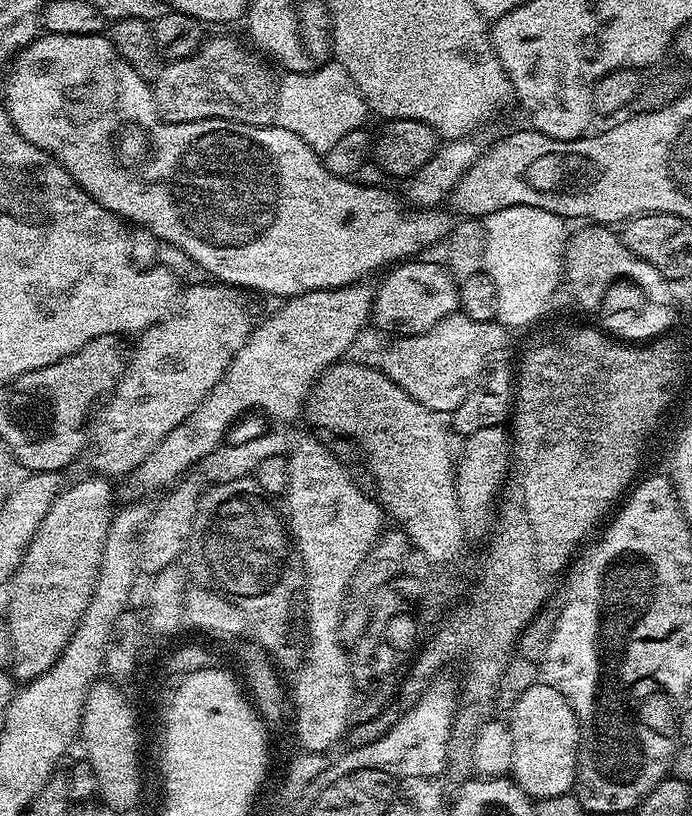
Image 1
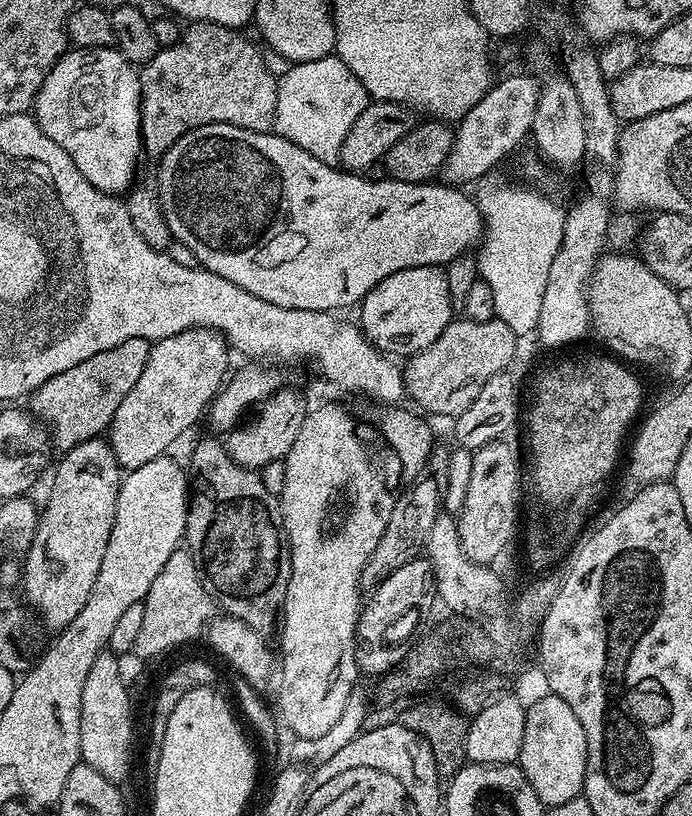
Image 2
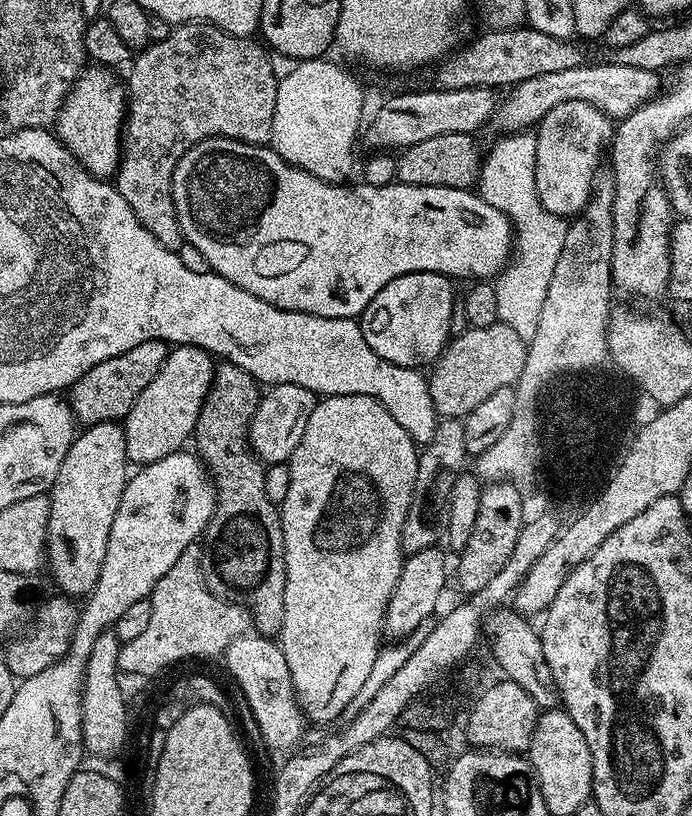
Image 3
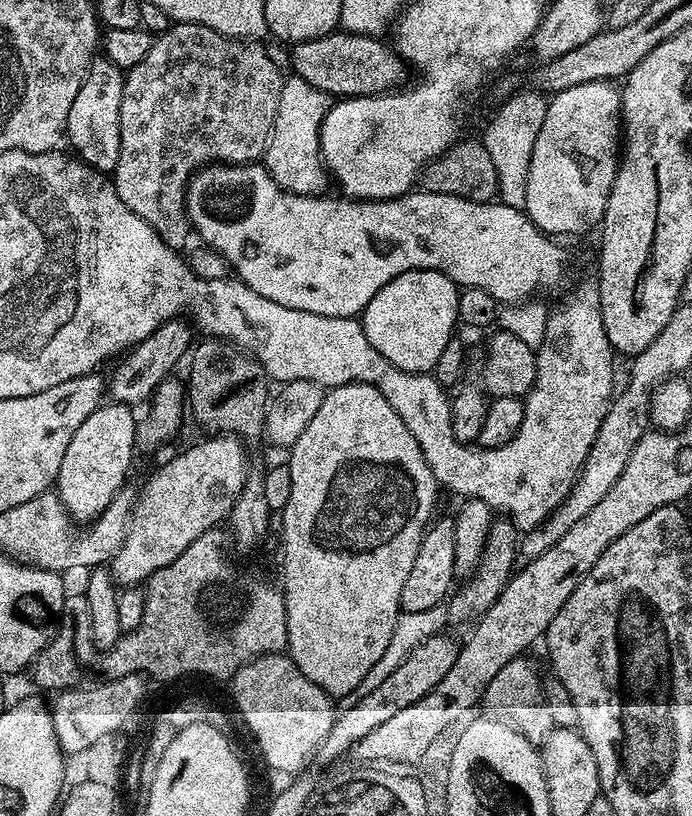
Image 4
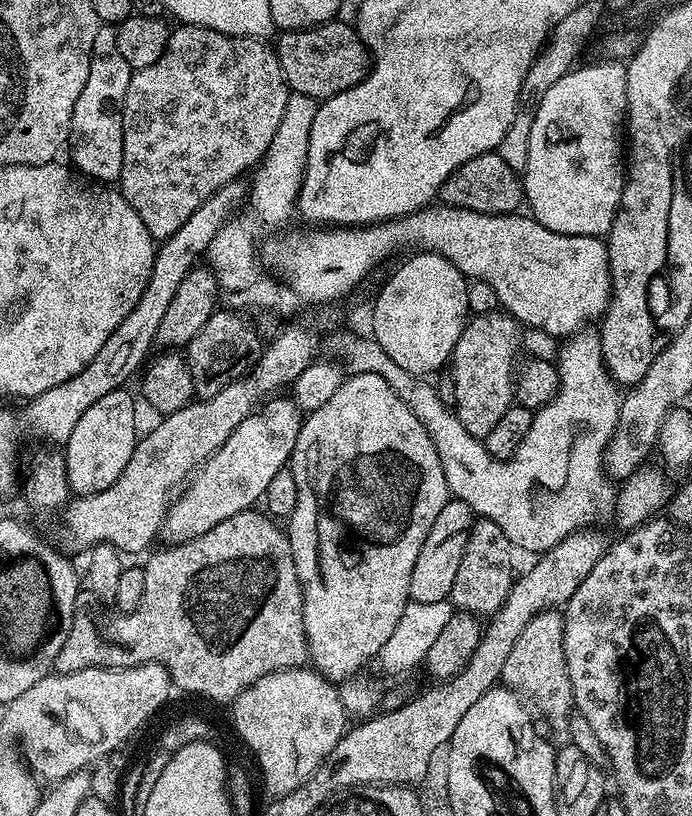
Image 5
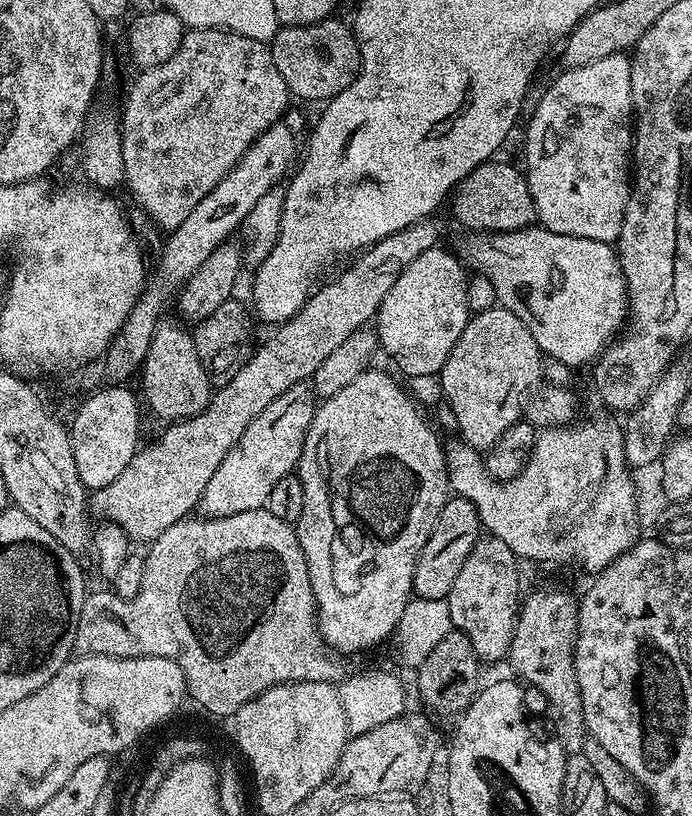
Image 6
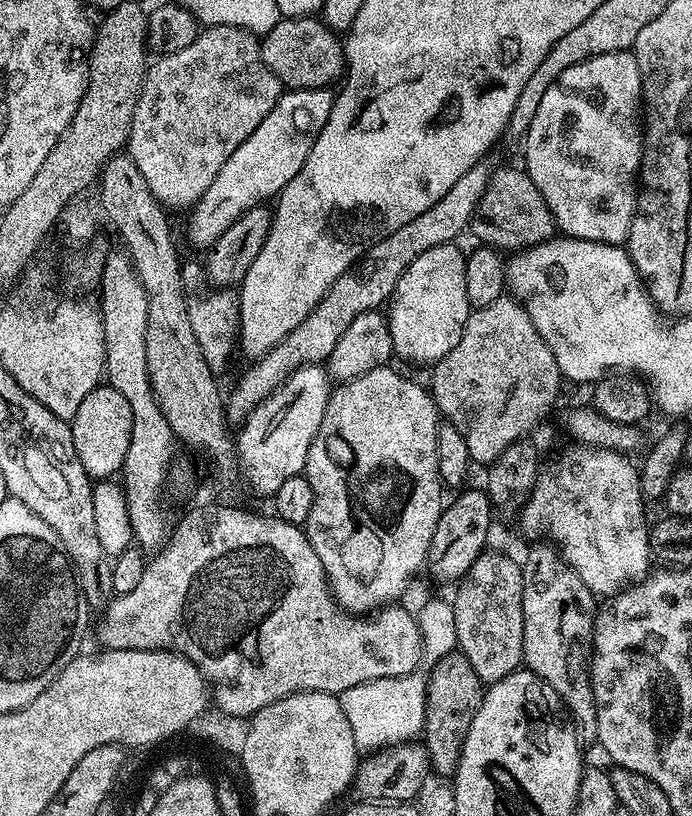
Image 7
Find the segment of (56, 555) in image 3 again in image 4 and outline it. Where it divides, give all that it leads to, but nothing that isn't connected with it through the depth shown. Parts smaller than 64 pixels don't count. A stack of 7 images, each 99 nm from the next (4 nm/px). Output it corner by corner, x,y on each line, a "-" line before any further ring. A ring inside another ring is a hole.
101,403
94,414
78,426
74,438
70,438
54,491
73,520
91,522
98,519
106,506
110,506
114,494
125,487
127,480
124,479
132,468
132,451
138,448
138,419
132,412
135,411
126,404

